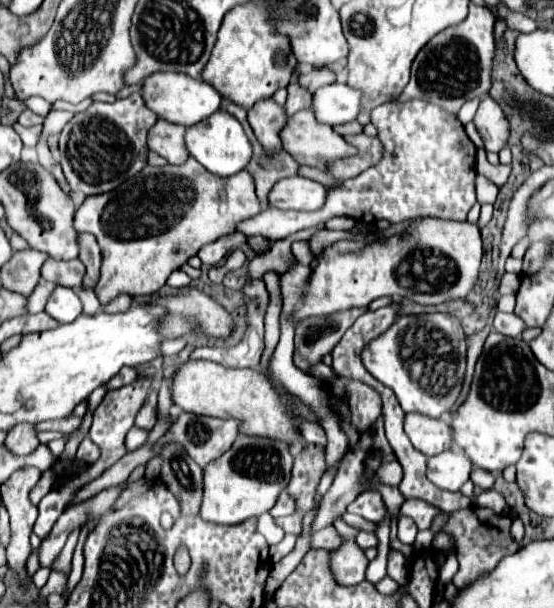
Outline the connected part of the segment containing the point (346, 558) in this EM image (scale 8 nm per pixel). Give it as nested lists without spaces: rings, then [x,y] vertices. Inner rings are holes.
[[[345,541],[341,549],[333,553],[331,563],[333,563],[333,573],[335,573],[337,583],[357,585],[365,581],[365,571],[367,571],[369,561],[355,541]]]

